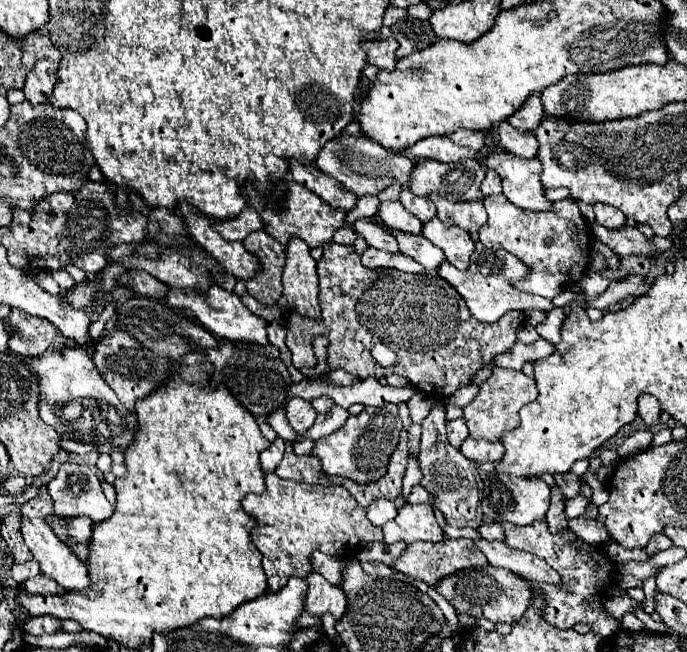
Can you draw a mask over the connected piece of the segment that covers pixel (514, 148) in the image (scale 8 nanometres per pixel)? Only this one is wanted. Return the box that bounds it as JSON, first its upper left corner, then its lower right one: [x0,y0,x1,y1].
[498,121,538,159]

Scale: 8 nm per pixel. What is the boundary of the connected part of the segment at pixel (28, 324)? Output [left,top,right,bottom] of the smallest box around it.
[8,309,70,357]

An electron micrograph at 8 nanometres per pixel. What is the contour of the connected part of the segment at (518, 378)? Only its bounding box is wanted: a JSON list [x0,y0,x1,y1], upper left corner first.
[464,367,538,441]

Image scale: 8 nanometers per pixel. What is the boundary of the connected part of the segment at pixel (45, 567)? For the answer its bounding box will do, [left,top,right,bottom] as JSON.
[20,493,90,591]

